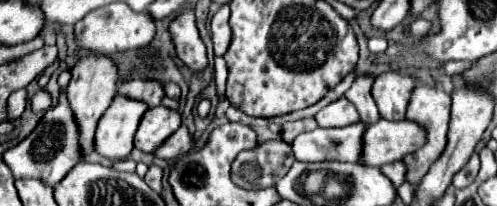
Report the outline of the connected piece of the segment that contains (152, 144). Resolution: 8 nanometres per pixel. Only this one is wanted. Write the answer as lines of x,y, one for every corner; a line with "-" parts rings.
166,106
148,108
134,136
134,146
144,152
154,152
170,134
180,128
180,112

